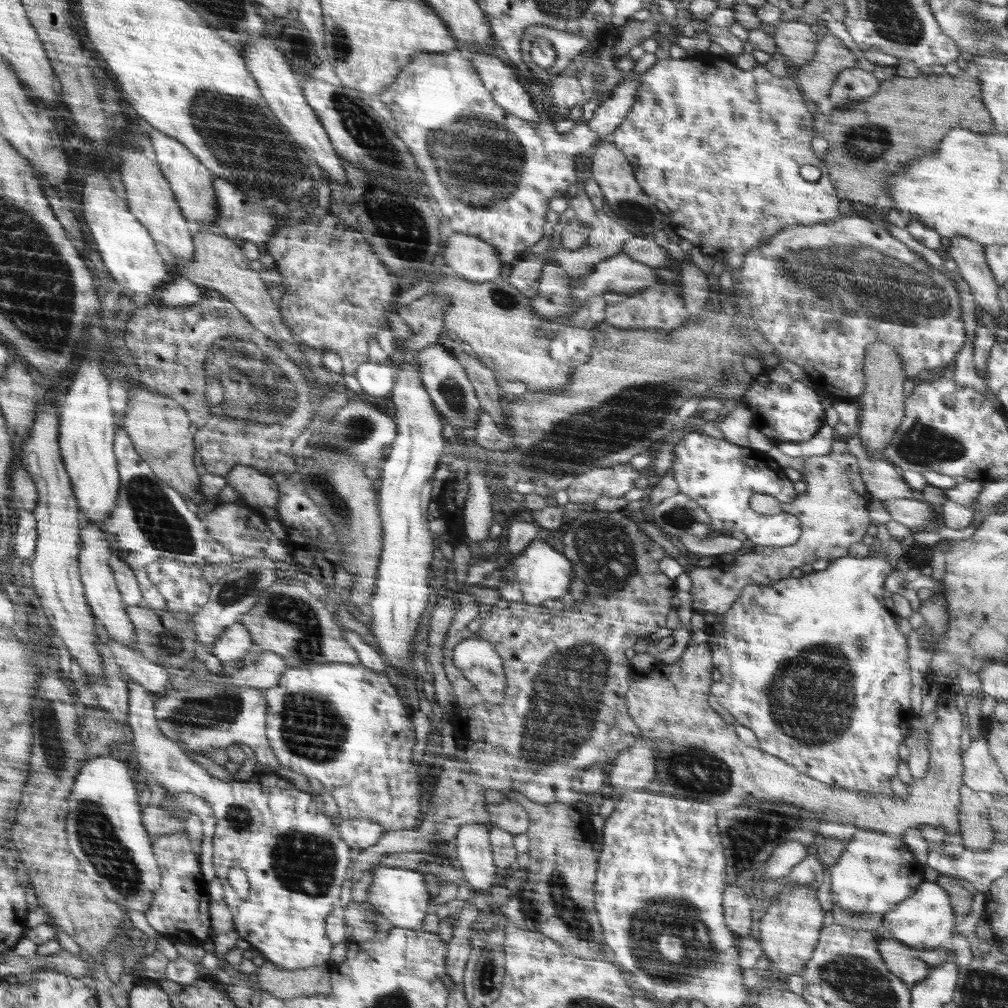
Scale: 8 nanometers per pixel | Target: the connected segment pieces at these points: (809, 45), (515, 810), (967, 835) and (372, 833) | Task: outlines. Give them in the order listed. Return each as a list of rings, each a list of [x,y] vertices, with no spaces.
[[[800,20],[780,21],[771,34],[778,50],[800,67],[814,56],[821,33]]]
[[[507,799],[502,803],[487,804],[491,816],[489,825],[510,832],[512,835],[528,833],[529,814],[519,802]]]
[[[962,785],[959,790],[959,828],[965,849],[985,853],[995,844],[994,832],[989,824],[986,797]]]
[[[364,817],[340,821],[339,827],[341,838],[352,850],[358,852],[376,845],[386,832],[382,825]]]

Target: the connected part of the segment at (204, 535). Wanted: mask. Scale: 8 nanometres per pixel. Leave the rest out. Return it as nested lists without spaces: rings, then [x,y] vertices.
[[[117,430],[114,450],[117,466],[121,469],[122,486],[113,513],[100,527],[105,532],[116,534],[119,556],[134,571],[141,587],[143,605],[150,609],[164,610],[166,599],[149,579],[147,569],[161,559],[204,567],[206,564],[228,564],[234,562],[233,555],[209,534],[207,526],[198,519],[195,510],[182,499],[182,494],[158,479],[154,470],[137,453],[129,434]]]

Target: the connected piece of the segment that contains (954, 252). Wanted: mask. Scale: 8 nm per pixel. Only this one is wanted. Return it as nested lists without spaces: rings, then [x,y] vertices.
[[[951,238],[949,248],[944,252],[952,258],[960,270],[960,276],[968,283],[978,306],[986,309],[996,320],[1002,316],[998,287],[992,271],[986,262],[985,247],[968,238]]]

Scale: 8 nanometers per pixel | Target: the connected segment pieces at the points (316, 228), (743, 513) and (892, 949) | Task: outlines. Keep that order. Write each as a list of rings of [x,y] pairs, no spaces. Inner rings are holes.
[[[331,213],[322,217],[312,216],[295,226],[286,224],[278,227],[266,249],[267,254],[277,262],[276,269],[288,287],[280,299],[286,326],[290,326],[300,342],[308,347],[334,350],[343,362],[343,375],[356,374],[364,360],[368,360],[370,336],[376,338],[379,329],[388,328],[384,314],[388,306],[392,308],[392,296],[395,296],[396,288],[392,282],[396,278],[386,272],[386,268],[376,258],[376,252],[372,252],[373,248],[362,238],[362,233],[346,228],[341,219]]]
[[[694,430],[674,446],[671,468],[678,493],[688,495],[706,511],[711,530],[743,532],[750,542],[762,547],[790,546],[799,539],[801,528],[794,514],[759,514],[751,509],[749,502],[756,494],[767,494],[783,503],[798,496],[785,475],[785,466],[774,462],[767,453]]]
[[[878,939],[877,947],[886,969],[909,986],[924,980],[932,970],[932,966],[918,958],[913,948],[896,939]]]

